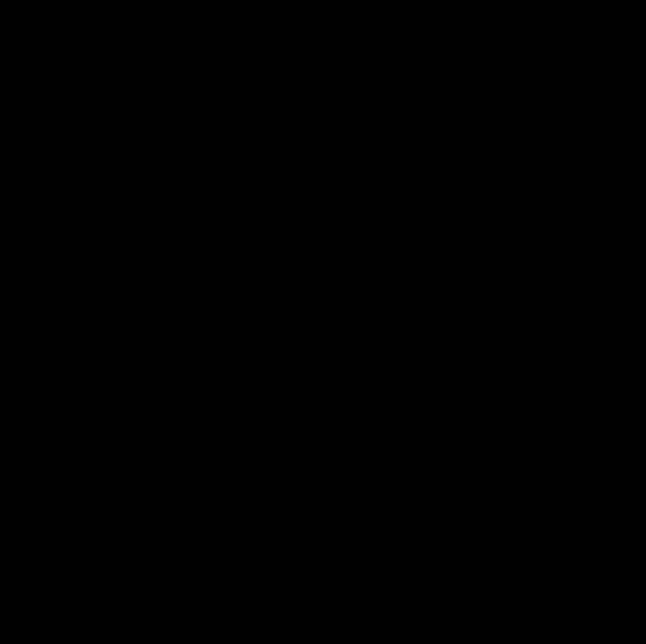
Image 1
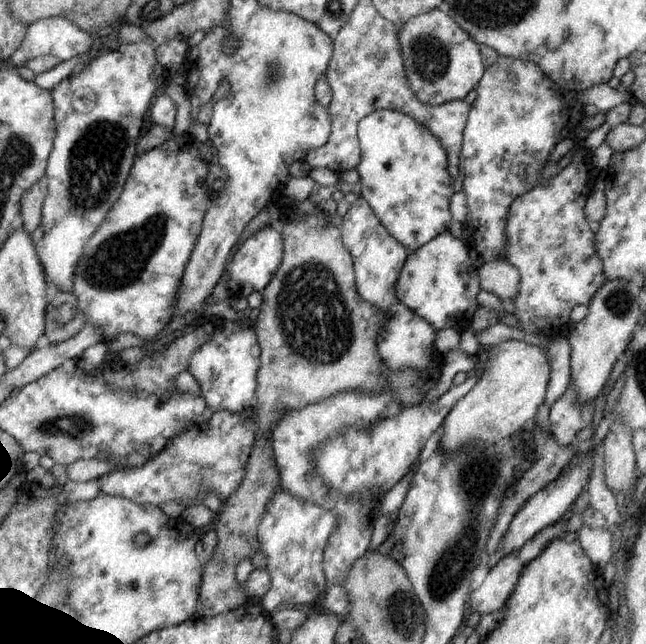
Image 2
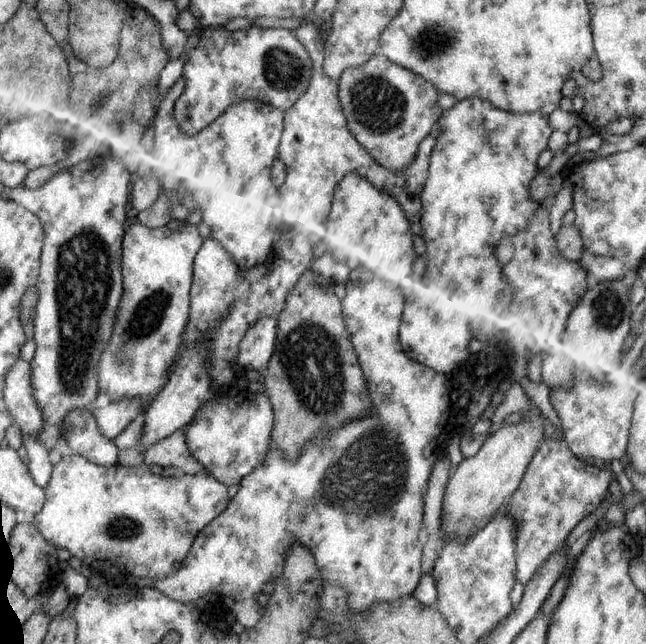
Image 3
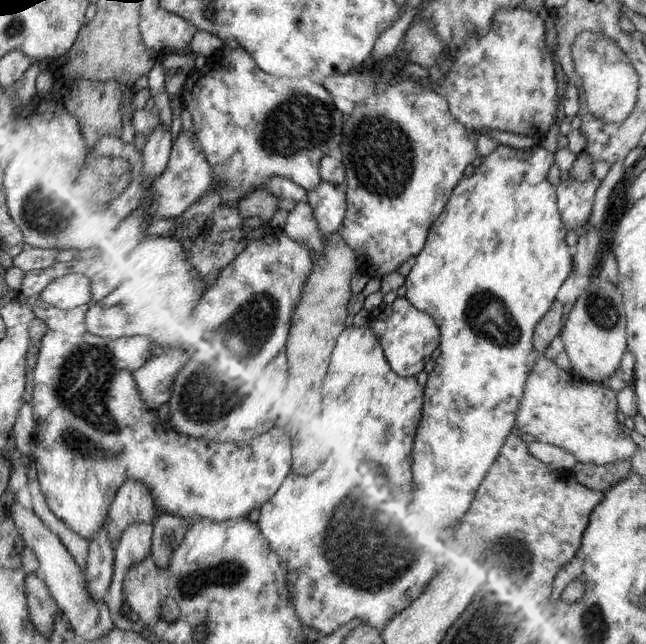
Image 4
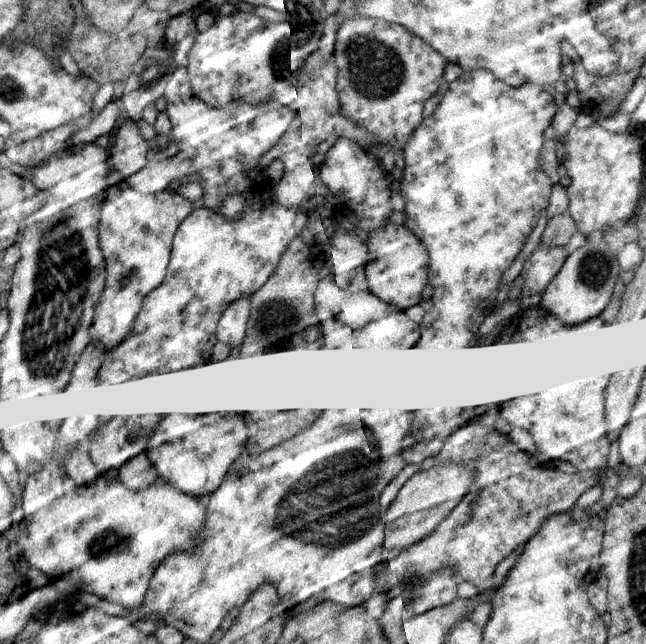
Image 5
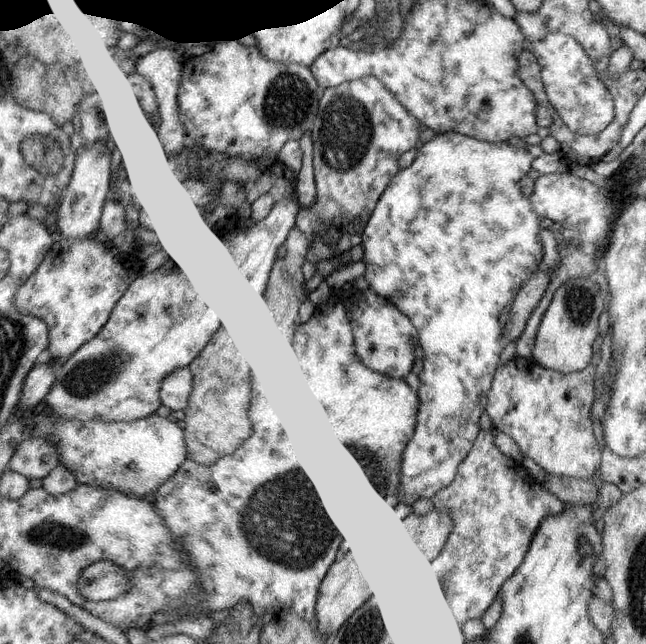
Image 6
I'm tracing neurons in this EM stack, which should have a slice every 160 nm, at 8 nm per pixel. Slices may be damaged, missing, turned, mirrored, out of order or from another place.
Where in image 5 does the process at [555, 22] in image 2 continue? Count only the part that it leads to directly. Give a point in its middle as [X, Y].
[488, 2]

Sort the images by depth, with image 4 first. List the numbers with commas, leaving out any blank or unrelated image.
4, 6, 5, 3, 2

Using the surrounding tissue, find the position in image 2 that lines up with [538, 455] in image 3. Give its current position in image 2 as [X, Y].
[521, 416]

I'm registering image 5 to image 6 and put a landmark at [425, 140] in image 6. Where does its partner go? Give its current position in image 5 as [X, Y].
[460, 81]

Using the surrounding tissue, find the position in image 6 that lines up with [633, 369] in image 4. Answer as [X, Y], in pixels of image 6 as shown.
[604, 355]

